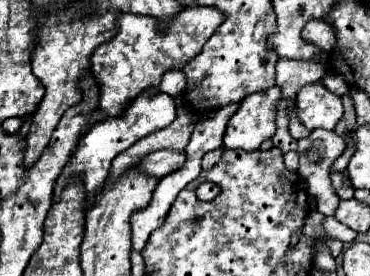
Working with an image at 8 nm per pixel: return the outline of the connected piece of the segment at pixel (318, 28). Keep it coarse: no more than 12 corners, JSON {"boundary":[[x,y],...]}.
{"boundary":[[326,21],[304,27],[304,39],[332,53],[336,29]]}

